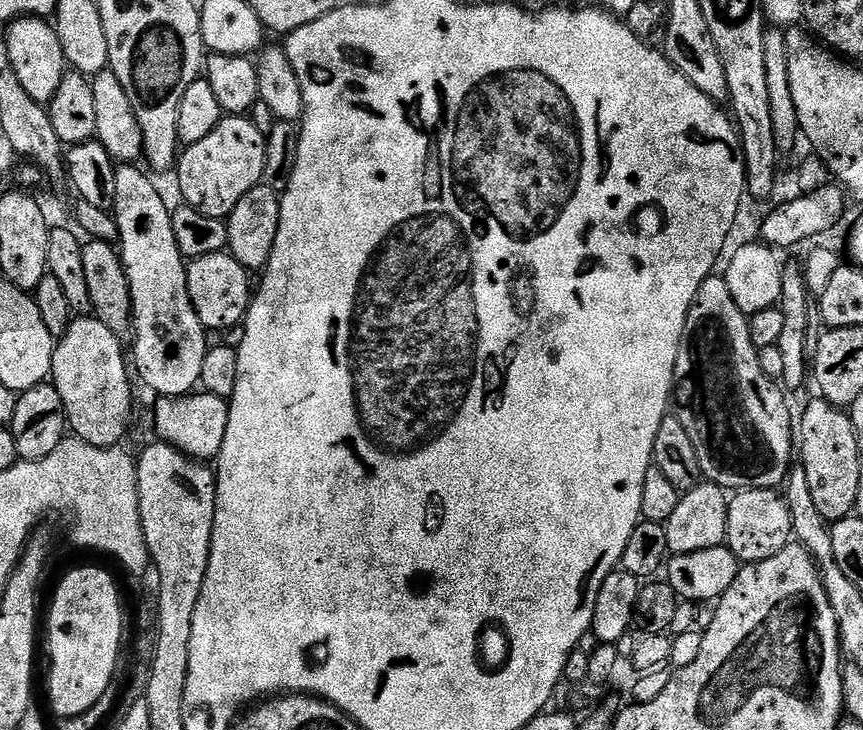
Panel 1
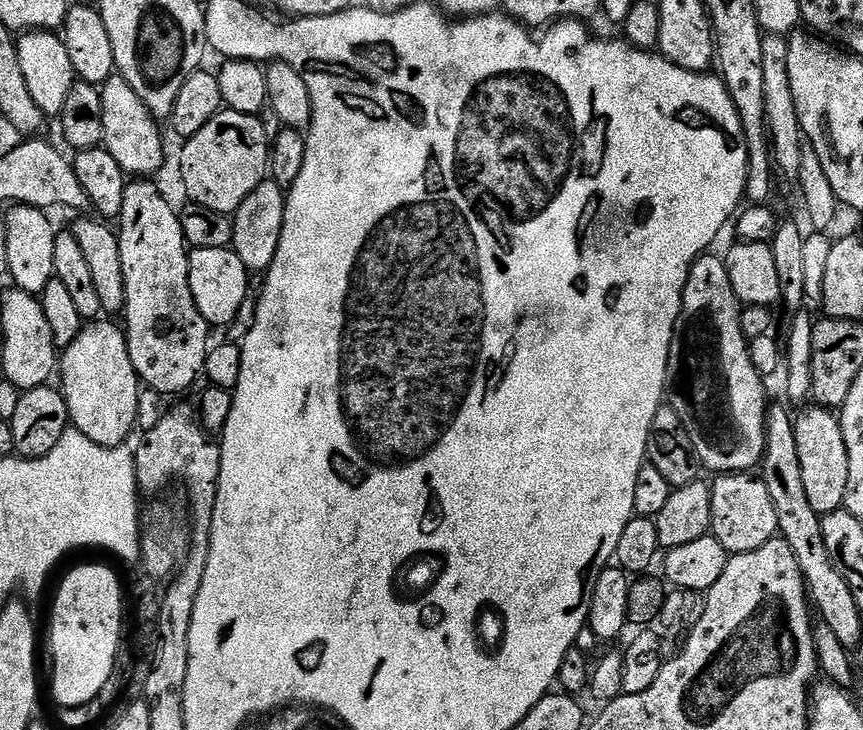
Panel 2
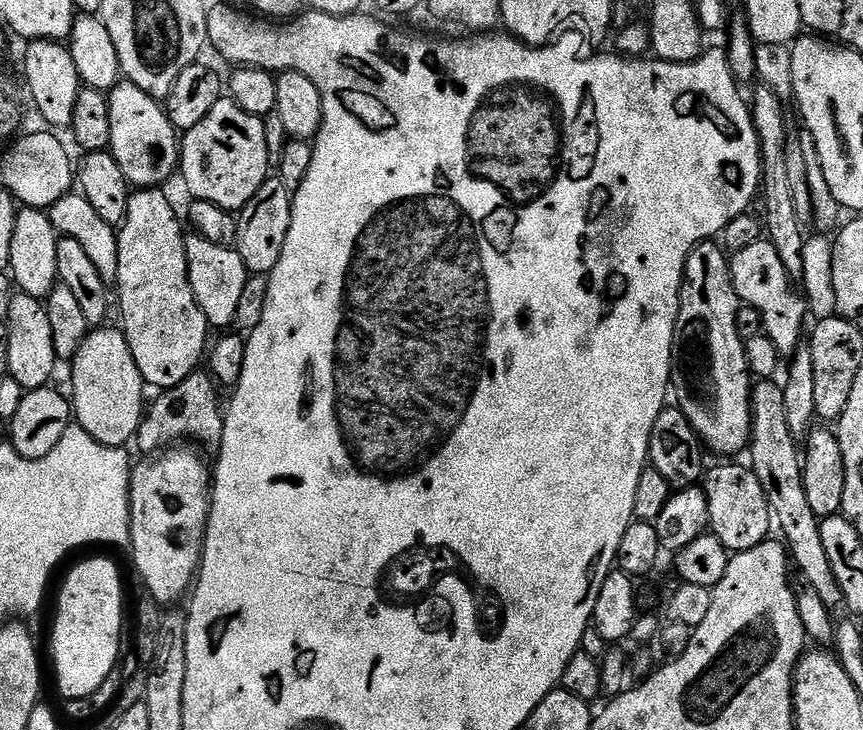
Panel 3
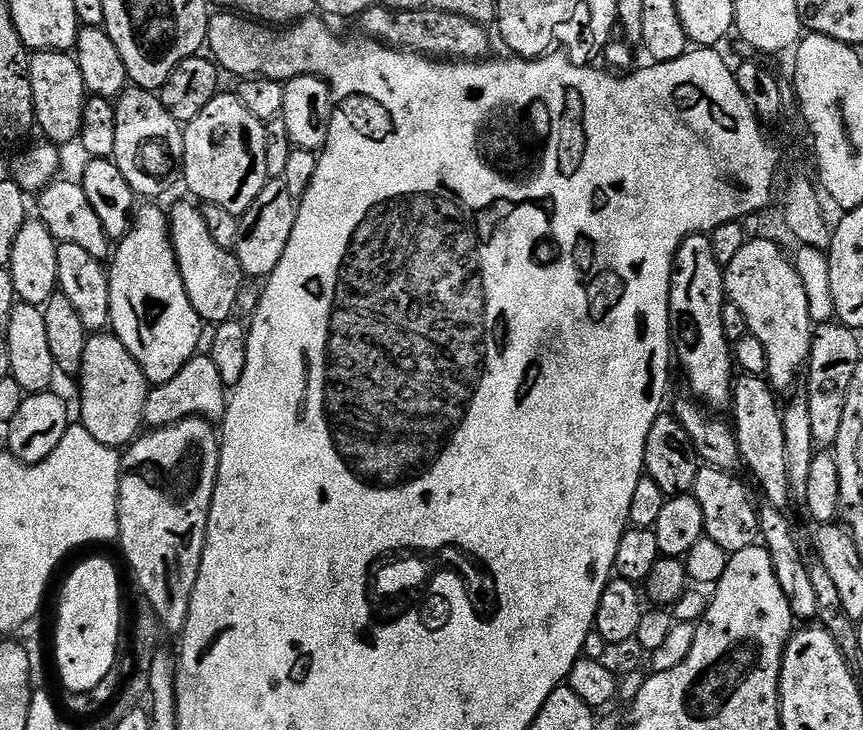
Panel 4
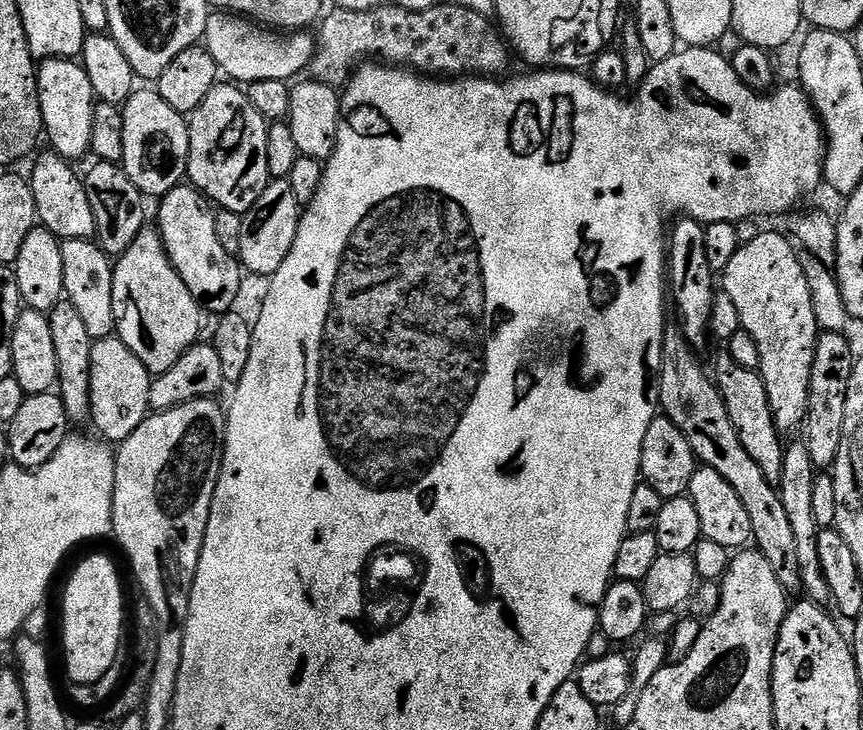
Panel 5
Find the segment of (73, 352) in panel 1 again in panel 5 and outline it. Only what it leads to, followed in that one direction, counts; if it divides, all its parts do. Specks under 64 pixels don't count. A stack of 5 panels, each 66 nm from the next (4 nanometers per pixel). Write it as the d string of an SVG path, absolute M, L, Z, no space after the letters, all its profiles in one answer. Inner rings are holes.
M113 334L95 341L90 350L91 427L96 427L101 432L99 435L108 442L123 442L130 438L150 414L148 403L153 379L153 373L119 336Z

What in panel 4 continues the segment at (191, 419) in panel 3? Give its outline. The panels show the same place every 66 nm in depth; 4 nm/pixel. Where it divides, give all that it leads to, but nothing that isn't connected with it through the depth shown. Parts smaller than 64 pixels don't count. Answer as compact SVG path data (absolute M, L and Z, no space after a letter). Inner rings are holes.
M197 354L190 362L186 362L186 366L182 366L182 370L178 370L178 374L174 374L174 378L170 378L170 382L157 384L149 391L144 407L144 424L155 430L167 424L177 424L180 420L189 420L191 416L220 422L228 410L229 399L211 355Z

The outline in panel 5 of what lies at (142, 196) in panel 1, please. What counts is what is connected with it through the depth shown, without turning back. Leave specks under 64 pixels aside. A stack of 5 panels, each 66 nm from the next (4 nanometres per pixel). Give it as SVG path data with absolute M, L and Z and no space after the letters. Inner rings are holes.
M152 226L142 229L138 238L130 242L130 250L115 261L112 273L115 335L134 350L149 372L168 372L184 351L201 339L202 309L190 290L186 290L186 282L182 282L178 270L174 270L159 231Z

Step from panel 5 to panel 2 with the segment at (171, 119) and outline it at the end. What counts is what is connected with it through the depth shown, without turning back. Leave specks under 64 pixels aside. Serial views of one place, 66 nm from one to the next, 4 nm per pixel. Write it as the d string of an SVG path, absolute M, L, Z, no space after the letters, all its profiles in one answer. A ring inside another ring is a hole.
M114 74L105 84L99 85L99 89L102 98L102 134L104 135L102 147L112 155L114 162L118 162L118 166L122 166L122 170L129 177L155 177L155 172L164 164L164 136L160 133L161 125L150 114L150 110L146 110L142 98L138 98L138 94L134 94L134 90L130 86L130 82L126 82L126 78Z

